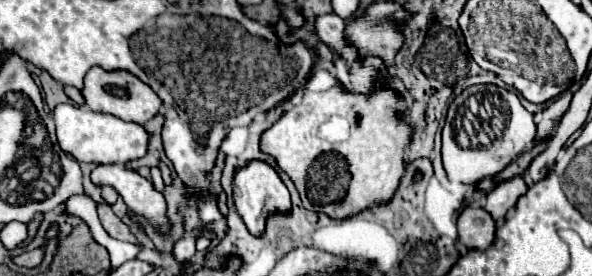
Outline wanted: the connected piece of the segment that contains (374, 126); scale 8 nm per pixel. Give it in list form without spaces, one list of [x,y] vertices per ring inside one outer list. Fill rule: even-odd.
[[[334,79],[333,83],[314,91],[304,87],[304,98],[298,106],[290,108],[278,122],[262,132],[260,150],[272,156],[280,170],[284,170],[300,192],[302,206],[318,214],[326,214],[336,220],[350,218],[368,210],[370,206],[380,206],[390,202],[394,196],[406,164],[406,146],[412,140],[410,124],[410,104],[408,92],[398,94],[396,90],[384,88],[376,82],[370,94],[356,94],[346,90]]]

